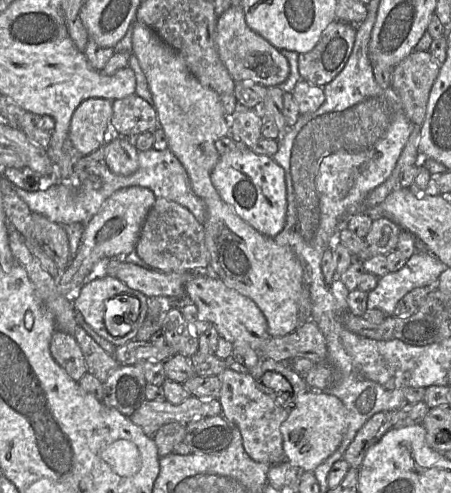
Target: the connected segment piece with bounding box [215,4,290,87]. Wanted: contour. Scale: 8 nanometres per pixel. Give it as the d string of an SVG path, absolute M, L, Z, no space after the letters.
M231 5L217 18L215 43L219 57L232 79L250 80L265 87L279 86L289 76L290 66L280 50L250 29L242 5Z

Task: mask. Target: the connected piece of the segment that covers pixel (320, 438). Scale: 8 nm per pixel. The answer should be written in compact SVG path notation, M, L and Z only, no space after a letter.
M308 389L298 396L281 426L285 459L300 471L313 472L340 445L347 429L347 409L326 391Z

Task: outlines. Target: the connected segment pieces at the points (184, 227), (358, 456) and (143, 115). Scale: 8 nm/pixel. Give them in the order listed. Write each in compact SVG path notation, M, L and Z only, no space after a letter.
M156 198L142 225L135 249L142 261L153 270L164 273L184 273L210 267L211 257L205 244L204 226L186 207L165 198Z
M382 411L370 417L359 429L344 453L343 459L352 468L362 465L368 449L393 426L394 411Z
M136 94L113 100L111 134L134 139L141 133L154 131L158 116L153 105Z

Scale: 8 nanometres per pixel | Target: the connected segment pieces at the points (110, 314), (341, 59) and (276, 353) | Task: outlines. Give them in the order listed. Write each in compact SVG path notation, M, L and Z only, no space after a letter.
M120 294L110 299L105 308L105 325L115 337L128 334L140 314L140 302L137 298Z
M335 20L323 31L316 46L299 54L298 69L301 78L323 87L344 68L352 52L357 26Z
M313 320L286 336L271 338L261 347L260 353L262 359L288 363L294 358L304 357L315 364L327 360L327 355L326 339Z

